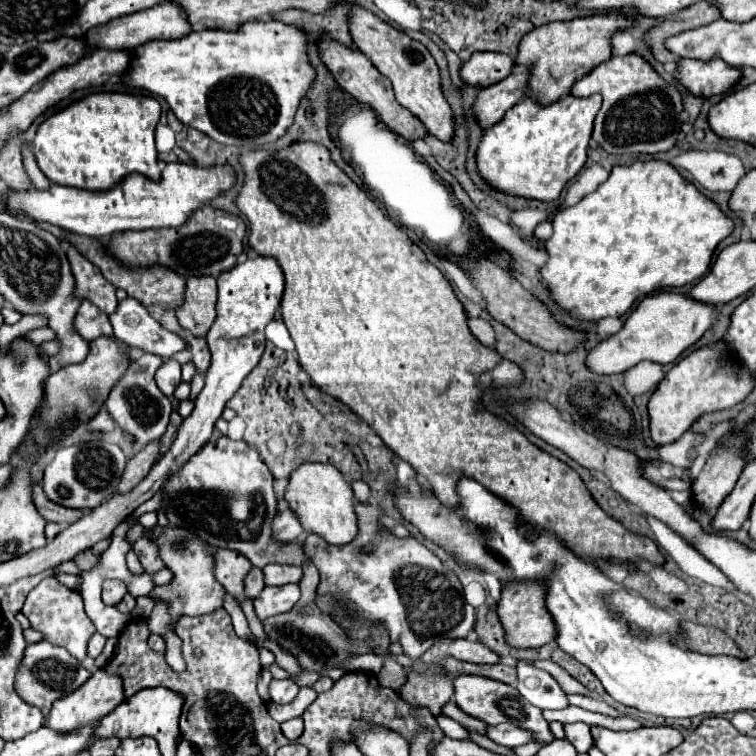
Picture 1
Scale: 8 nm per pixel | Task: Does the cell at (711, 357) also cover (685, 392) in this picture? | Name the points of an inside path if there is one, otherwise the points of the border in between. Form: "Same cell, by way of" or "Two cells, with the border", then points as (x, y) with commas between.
Same cell, by way of (702, 377)

